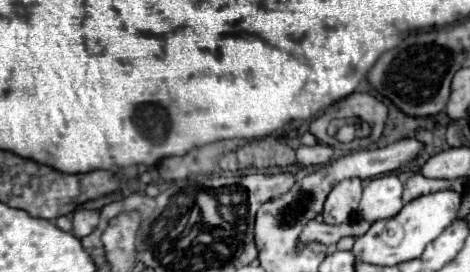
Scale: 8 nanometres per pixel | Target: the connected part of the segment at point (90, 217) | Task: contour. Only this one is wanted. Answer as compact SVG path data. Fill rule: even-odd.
M80 209L80 211L76 211L74 213L74 235L76 237L86 237L86 235L90 235L94 229L96 229L96 225L98 225L98 221L100 221L100 213L98 211L86 211L86 209Z

